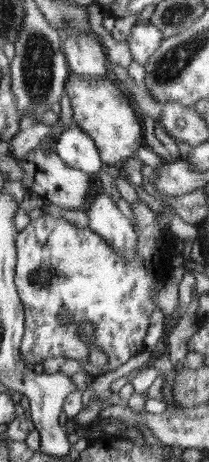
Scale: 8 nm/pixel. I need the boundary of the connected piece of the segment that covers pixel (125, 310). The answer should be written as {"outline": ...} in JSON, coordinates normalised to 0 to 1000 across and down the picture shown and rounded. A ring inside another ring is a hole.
{"outline":[[[665,426],[665,435],[627,442],[641,472],[627,476],[636,483],[636,494],[646,496],[646,504],[656,504],[656,543],[665,543],[665,563],[646,558],[646,563],[598,563],[579,550],[569,550],[569,541],[550,541],[550,532],[531,532],[531,524],[522,519],[488,513],[488,509],[464,506],[455,500],[435,498],[431,491],[416,494],[378,494],[359,485],[321,478],[321,474],[301,474],[301,470],[282,474],[244,472],[234,465],[201,465],[187,472],[167,472],[163,476],[144,476],[139,485],[110,494],[110,506],[91,506],[91,636],[110,636],[110,654],[129,654],[129,680],[148,680],[148,688],[129,688],[129,732],[105,732],[110,738],[110,779],[129,784],[148,784],[148,788],[201,788],[225,781],[234,775],[254,773],[301,773],[311,777],[359,777],[388,781],[388,790],[397,790],[397,803],[411,814],[440,812],[459,807],[464,812],[502,810],[517,803],[550,801],[569,797],[584,788],[598,788],[617,775],[646,771],[651,766],[675,764],[689,755],[684,740],[694,727],[703,727],[703,712],[713,710],[713,690],[732,680],[732,671],[742,667],[742,658],[751,658],[751,641],[732,645],[732,626],[742,626],[742,617],[780,619],[799,608],[799,587],[809,580],[828,580],[833,574],[852,571],[852,548],[833,537],[837,530],[837,513],[823,511],[780,511],[770,506],[770,489],[761,489],[761,476],[751,476],[751,465],[770,459],[742,459],[713,450],[708,442]],[[287,675],[316,675],[325,684],[344,684],[335,693],[344,697],[330,703],[301,703],[287,688],[297,682]],[[392,703],[440,703],[455,710],[455,749],[474,753],[474,758],[493,758],[502,766],[512,766],[517,784],[493,794],[440,797],[426,779],[416,777],[426,771],[426,742],[407,742],[397,734],[388,734],[388,725],[378,725],[378,712],[392,710]]]}

